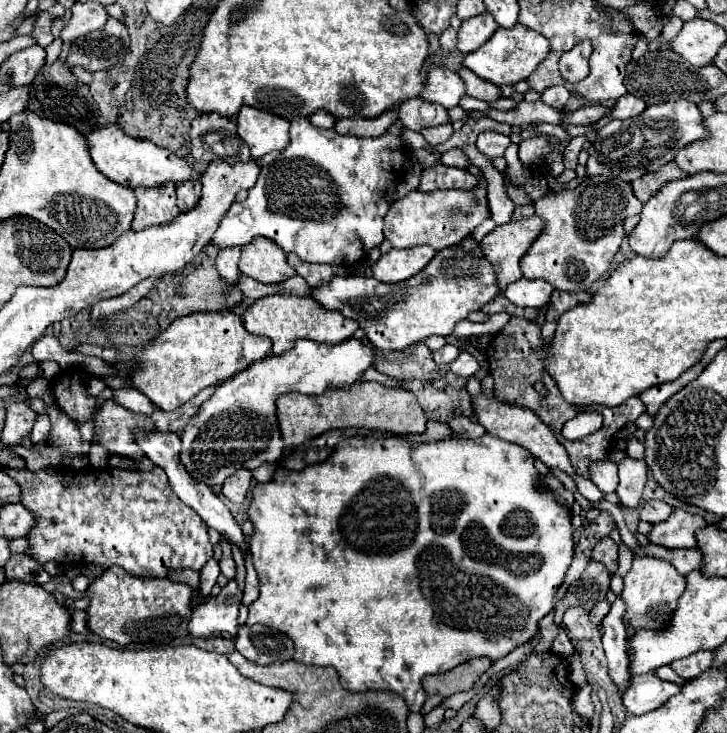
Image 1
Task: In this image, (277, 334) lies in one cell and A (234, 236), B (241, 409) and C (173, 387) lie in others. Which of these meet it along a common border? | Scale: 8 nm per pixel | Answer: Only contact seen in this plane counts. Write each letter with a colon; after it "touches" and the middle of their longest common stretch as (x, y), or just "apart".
A: apart
B: touches (311, 340)
C: touches (257, 334)

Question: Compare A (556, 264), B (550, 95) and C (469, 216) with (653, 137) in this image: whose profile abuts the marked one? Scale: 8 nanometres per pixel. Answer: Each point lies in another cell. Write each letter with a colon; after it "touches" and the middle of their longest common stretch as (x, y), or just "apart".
A: touches (610, 177)
B: apart
C: apart

